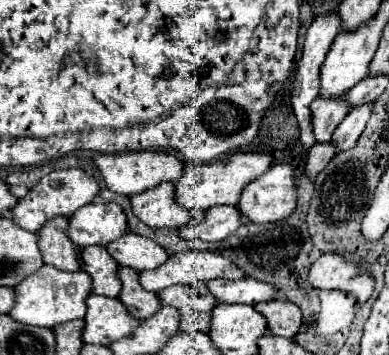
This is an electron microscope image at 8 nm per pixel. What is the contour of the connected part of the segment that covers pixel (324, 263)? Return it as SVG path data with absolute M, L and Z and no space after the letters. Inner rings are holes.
M323 254L309 270L309 286L315 290L341 290L357 300L357 306L365 304L373 292L373 278L367 274L367 264L357 266L355 262L349 262L349 258L341 258L339 254Z

